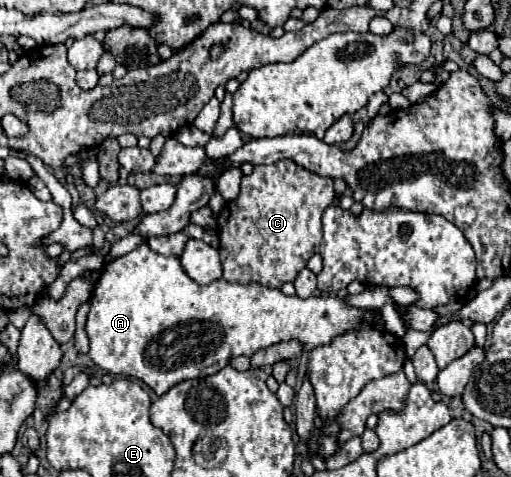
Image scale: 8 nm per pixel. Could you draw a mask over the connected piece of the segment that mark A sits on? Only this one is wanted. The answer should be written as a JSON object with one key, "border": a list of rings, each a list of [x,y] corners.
{"border":[[[139,245],[135,251],[109,261],[89,299],[89,313],[85,321],[85,333],[89,337],[91,349],[89,357],[97,367],[111,375],[127,375],[149,385],[157,395],[165,395],[171,387],[181,381],[207,377],[229,365],[233,357],[251,357],[257,349],[281,341],[299,341],[303,353],[315,347],[329,345],[337,335],[349,331],[361,331],[363,327],[383,329],[381,321],[365,321],[365,313],[381,315],[377,309],[361,309],[349,305],[343,297],[309,297],[299,299],[297,295],[283,295],[279,289],[271,289],[259,283],[229,283],[217,279],[209,285],[199,285],[183,271],[179,257],[165,257],[149,249],[149,245]]]}

